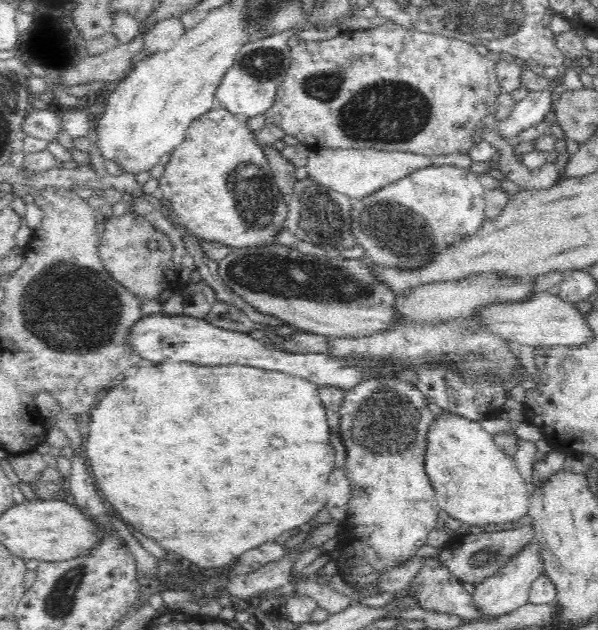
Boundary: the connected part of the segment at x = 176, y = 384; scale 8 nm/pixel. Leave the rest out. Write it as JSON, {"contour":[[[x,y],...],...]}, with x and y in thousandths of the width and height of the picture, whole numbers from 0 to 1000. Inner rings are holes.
{"contour":[[[274,576],[254,579],[251,586],[234,584],[224,595],[207,598],[177,627],[172,627],[161,646],[156,646],[154,681],[142,703],[144,722],[161,759],[162,775],[174,783],[177,795],[187,798],[192,816],[221,830],[241,849],[261,856],[274,871],[304,881],[338,903],[371,900],[398,887],[405,878],[428,871],[441,862],[462,859],[472,846],[497,840],[532,821],[545,805],[548,757],[559,748],[559,710],[552,703],[555,686],[545,659],[533,614],[525,608],[493,595],[433,583],[388,578],[386,581],[341,581],[323,576]]]}

